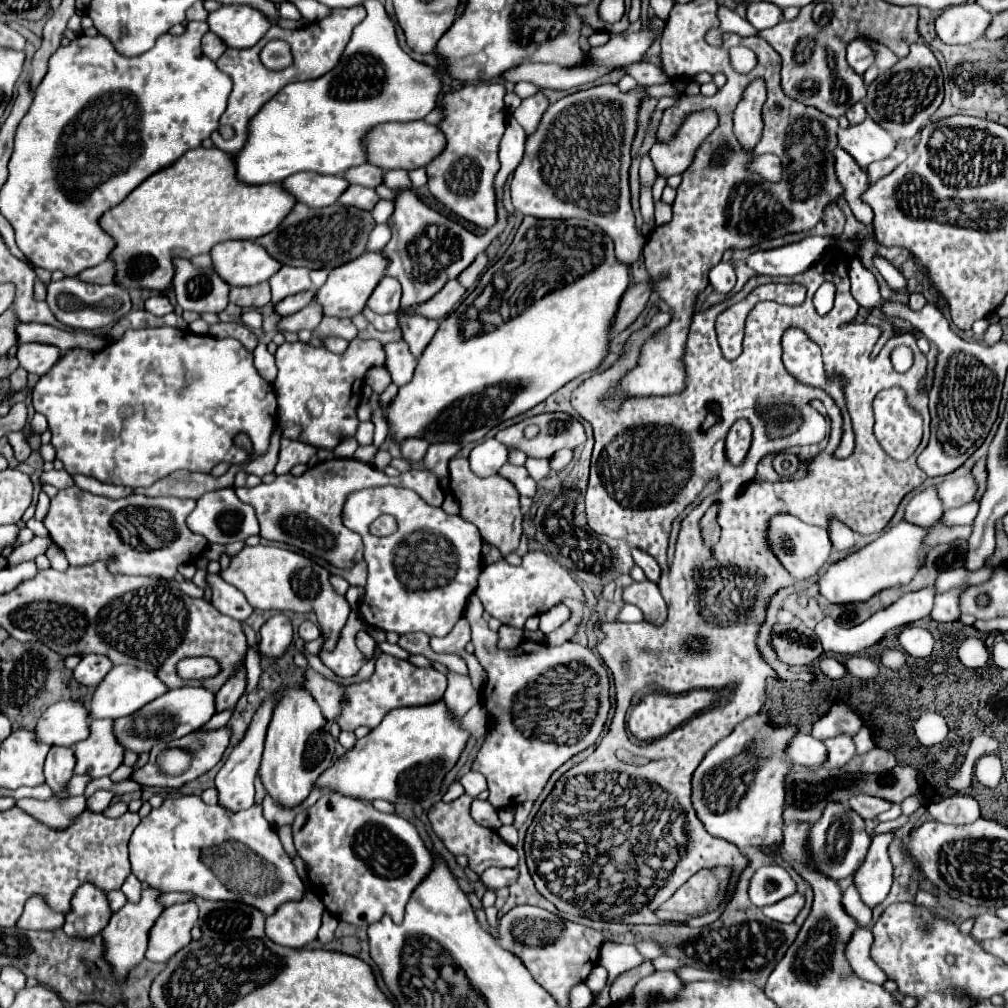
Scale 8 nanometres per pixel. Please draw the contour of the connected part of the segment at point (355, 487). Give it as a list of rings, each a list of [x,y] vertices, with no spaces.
[[[331,459],[317,463],[315,467],[307,469],[305,475],[293,477],[291,473],[279,475],[273,483],[261,483],[253,489],[235,489],[237,497],[243,503],[249,503],[259,519],[261,537],[269,541],[279,541],[293,545],[313,557],[321,557],[337,569],[351,569],[351,565],[363,559],[363,541],[357,533],[343,525],[341,513],[347,497],[355,491],[381,487],[381,485],[395,485],[413,489],[433,507],[441,507],[445,501],[443,489],[433,473],[425,469],[411,469],[401,473],[399,477],[387,477],[383,471],[375,469],[369,463],[361,463],[357,459]]]

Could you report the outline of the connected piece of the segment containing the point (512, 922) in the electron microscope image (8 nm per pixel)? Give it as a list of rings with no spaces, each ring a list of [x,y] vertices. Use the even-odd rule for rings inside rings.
[[[515,907],[499,919],[499,939],[497,943],[509,953],[517,955],[533,979],[553,995],[561,1007],[569,1007],[569,991],[583,983],[599,959],[603,935],[591,927],[571,923],[539,907]]]

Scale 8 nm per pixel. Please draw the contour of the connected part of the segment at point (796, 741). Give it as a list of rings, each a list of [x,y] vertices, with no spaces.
[[[797,733],[785,747],[787,757],[797,763],[797,765],[805,765],[805,767],[819,767],[825,763],[827,759],[827,749],[821,741],[813,739],[811,735],[803,735]]]

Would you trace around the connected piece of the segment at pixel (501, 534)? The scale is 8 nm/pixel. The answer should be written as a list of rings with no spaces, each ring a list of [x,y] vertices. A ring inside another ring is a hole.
[[[455,457],[449,463],[449,475],[451,475],[449,489],[461,505],[461,515],[467,521],[475,523],[479,527],[483,539],[487,543],[499,547],[499,551],[503,555],[509,555],[511,551],[515,551],[519,545],[519,539],[523,535],[523,513],[519,509],[519,493],[517,493],[515,485],[497,473],[491,477],[477,477],[469,469],[469,461],[465,457]]]

